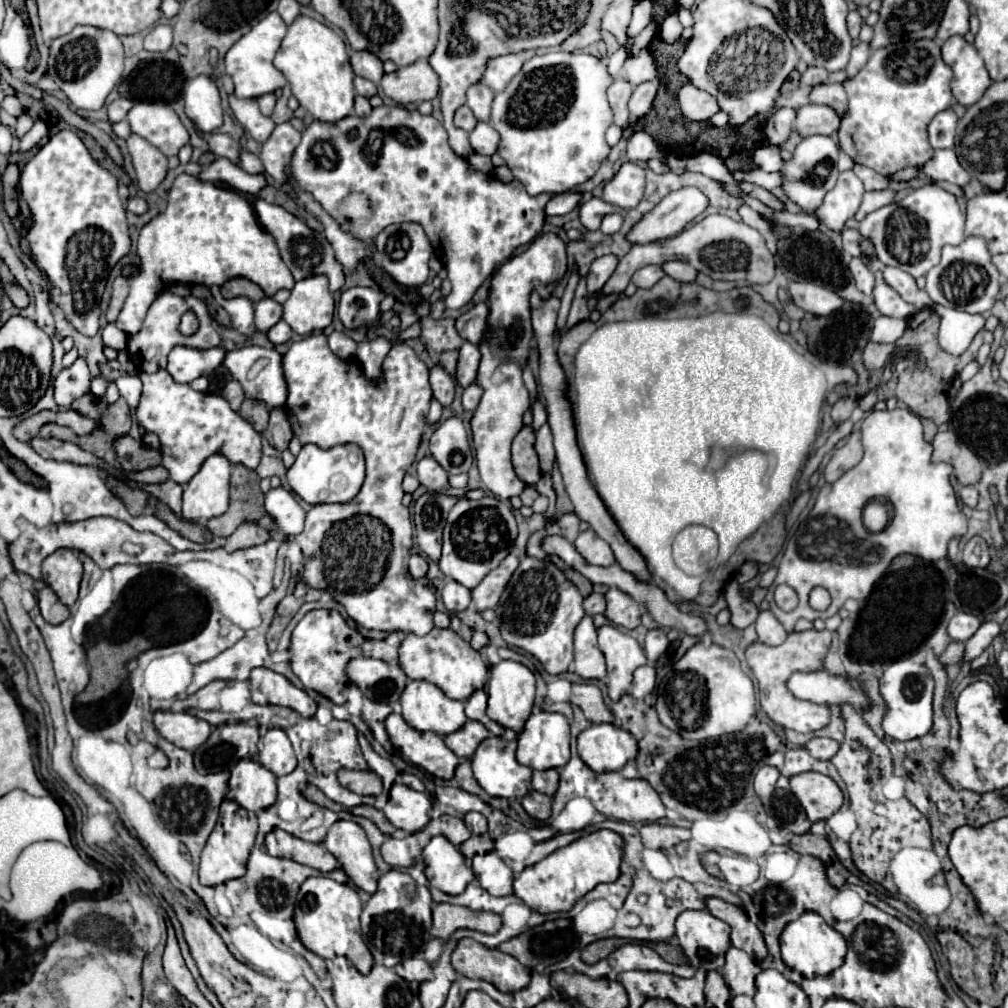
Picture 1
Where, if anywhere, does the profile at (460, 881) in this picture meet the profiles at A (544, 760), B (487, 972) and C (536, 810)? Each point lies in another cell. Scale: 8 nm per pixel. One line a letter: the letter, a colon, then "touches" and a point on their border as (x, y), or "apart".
A: apart
B: apart
C: apart

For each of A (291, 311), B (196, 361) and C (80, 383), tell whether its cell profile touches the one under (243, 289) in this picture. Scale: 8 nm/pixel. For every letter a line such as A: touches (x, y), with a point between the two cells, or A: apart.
A: apart
B: apart
C: apart

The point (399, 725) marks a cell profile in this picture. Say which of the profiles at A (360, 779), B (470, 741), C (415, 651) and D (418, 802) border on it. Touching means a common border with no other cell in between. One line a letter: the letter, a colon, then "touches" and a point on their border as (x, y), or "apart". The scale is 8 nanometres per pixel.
A: apart
B: touches (450, 748)
C: apart
D: apart

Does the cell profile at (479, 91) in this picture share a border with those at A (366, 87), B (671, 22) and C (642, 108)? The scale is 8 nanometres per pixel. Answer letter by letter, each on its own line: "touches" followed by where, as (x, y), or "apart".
A: apart
B: apart
C: apart

